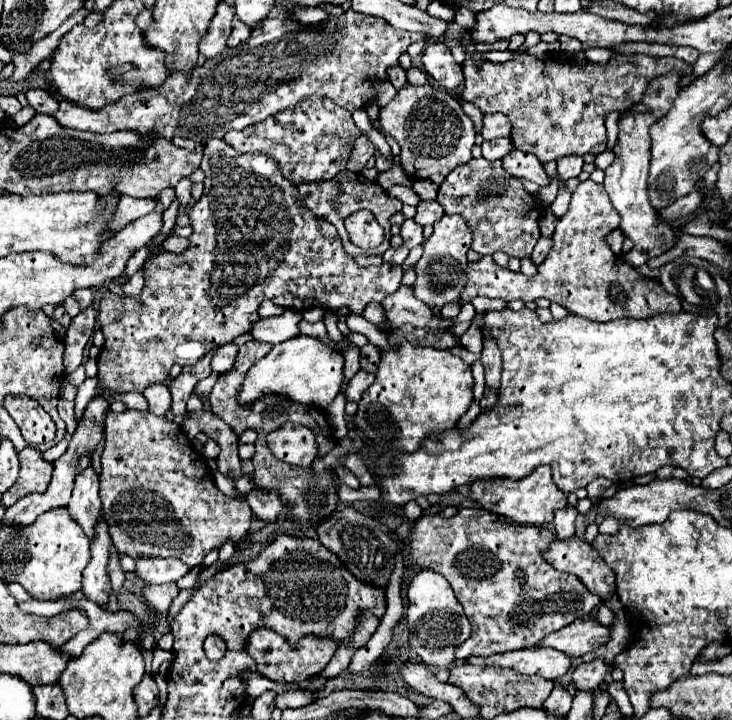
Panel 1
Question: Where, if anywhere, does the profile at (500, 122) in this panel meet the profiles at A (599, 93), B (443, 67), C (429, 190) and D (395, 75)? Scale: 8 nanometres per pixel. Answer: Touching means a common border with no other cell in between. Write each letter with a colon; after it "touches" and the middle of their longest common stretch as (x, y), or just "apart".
A: touches (505, 116)
B: apart
C: apart
D: apart

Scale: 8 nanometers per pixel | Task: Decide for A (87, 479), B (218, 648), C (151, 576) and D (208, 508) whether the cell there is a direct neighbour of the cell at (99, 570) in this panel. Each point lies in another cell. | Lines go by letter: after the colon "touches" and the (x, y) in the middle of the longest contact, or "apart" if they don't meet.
A: touches (94, 530)
B: apart
C: apart
D: touches (108, 530)

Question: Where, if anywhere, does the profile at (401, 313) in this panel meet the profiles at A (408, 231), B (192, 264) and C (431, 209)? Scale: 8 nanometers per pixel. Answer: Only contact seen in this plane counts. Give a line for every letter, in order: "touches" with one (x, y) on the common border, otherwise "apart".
A: apart
B: touches (392, 294)
C: apart

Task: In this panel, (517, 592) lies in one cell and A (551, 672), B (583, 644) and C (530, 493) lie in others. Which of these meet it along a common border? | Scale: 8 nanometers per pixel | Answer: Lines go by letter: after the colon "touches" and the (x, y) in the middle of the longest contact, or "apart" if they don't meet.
A: touches (500, 652)
B: touches (562, 628)
C: touches (509, 519)

